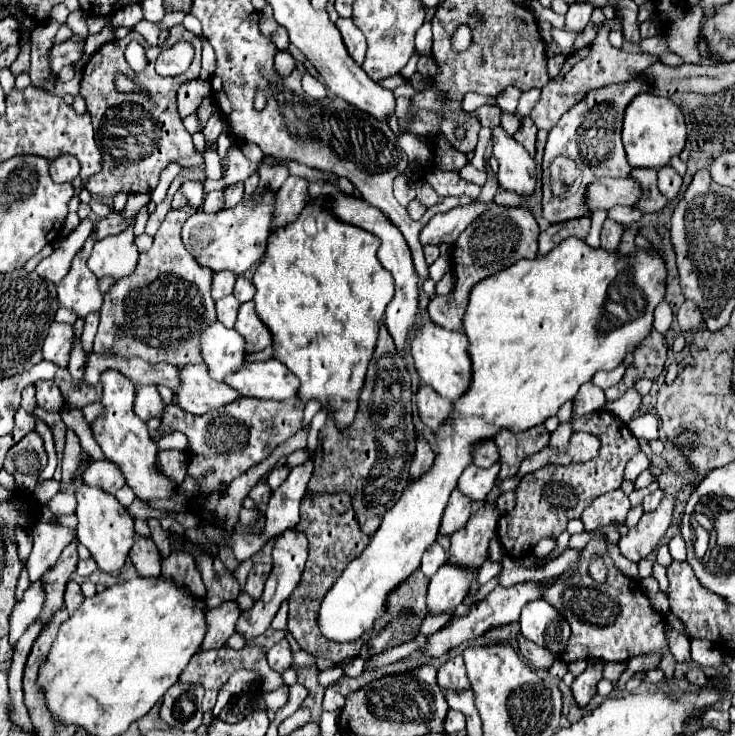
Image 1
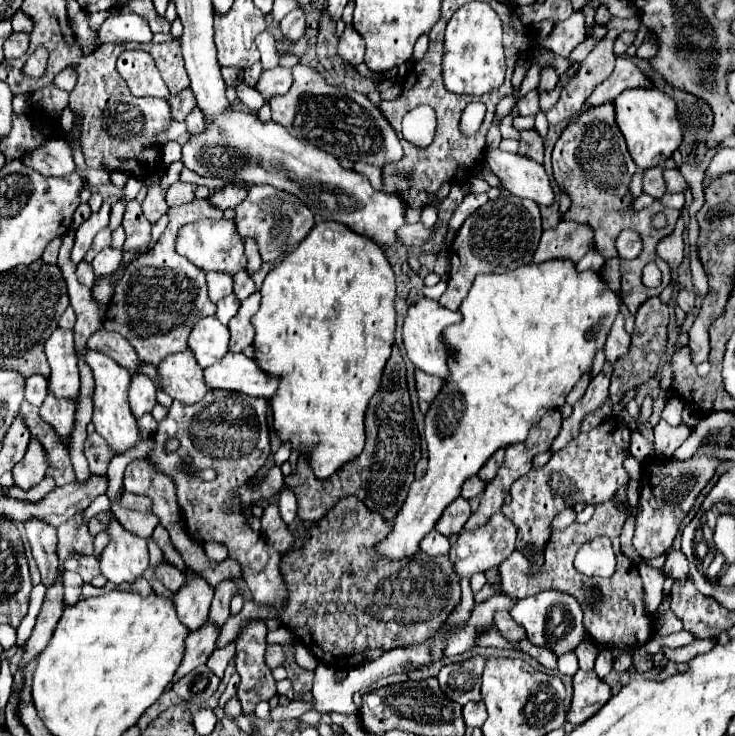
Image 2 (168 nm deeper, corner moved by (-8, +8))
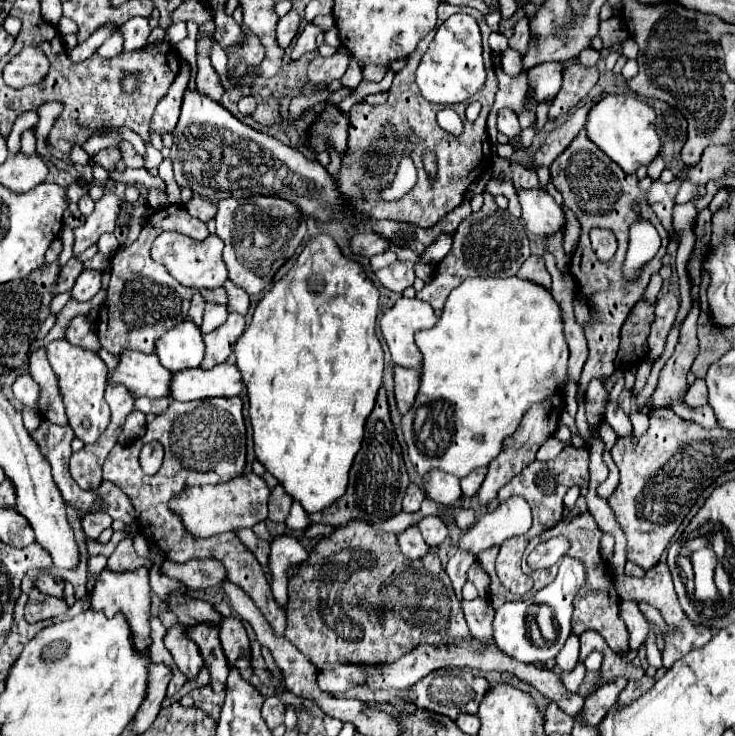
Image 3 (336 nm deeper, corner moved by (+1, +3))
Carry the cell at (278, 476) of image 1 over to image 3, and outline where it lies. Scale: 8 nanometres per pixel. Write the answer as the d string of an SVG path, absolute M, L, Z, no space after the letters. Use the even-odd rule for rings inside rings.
M240 475L220 485L202 485L182 491L170 501L170 509L178 513L186 529L196 537L212 537L224 531L236 531L240 527L252 527L264 521L268 515L268 495L270 489L260 475Z

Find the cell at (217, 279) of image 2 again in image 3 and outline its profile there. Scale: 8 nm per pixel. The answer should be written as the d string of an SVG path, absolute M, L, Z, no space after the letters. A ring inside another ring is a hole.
M194 293L194 297L192 297L192 305L190 305L190 311L188 311L190 321L194 321L196 325L200 325L200 323L202 323L204 307L206 307L206 299L202 299L200 293Z

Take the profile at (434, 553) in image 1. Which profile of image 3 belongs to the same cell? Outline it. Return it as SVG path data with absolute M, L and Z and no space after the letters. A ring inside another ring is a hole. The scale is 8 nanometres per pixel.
M416 525L398 535L398 545L408 559L422 559L426 553L430 553L430 545L424 543L420 529Z

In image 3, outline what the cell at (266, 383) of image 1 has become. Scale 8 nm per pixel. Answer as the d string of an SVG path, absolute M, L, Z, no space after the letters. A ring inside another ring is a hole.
M220 363L212 369L186 369L172 375L170 395L176 401L196 401L208 397L236 397L246 391L236 365Z

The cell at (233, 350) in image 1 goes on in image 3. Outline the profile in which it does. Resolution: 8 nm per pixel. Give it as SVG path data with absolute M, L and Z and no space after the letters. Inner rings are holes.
M184 321L170 329L156 343L156 355L168 371L184 371L190 367L200 367L204 359L206 343L202 331L196 323Z

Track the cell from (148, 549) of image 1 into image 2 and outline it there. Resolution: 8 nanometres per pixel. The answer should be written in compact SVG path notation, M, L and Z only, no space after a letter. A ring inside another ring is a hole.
M163 562L161 566L157 566L157 568L155 568L155 574L157 574L157 578L163 582L163 586L165 586L167 590L171 590L173 594L177 594L177 592L181 590L181 586L185 584L183 574L181 574L175 566L171 566L171 564L167 564L167 562Z

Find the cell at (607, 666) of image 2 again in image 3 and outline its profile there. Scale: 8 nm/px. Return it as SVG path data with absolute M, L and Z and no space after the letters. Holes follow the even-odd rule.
M578 663L574 671L570 671L566 677L562 677L562 683L566 685L566 689L568 689L568 691L578 693L578 689L580 689L580 685L582 685L584 677L586 677L586 667L584 667L582 663Z

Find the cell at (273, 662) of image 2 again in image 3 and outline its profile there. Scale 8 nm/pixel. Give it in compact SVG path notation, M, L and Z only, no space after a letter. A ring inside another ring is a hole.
M222 615L222 627L220 627L220 643L228 657L228 665L236 665L242 673L242 677L250 679L254 675L252 669L252 657L250 657L250 639L246 635L244 625L238 617L224 617Z

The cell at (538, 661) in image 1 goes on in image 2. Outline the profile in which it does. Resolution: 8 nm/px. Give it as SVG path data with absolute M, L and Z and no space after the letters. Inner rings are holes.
M495 612L493 622L505 640L509 640L509 642L523 640L523 630L519 630L519 626L515 626L515 622L511 622L507 612Z

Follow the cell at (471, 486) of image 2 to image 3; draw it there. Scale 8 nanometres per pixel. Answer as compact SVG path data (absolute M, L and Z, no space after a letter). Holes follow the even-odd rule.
M442 471L430 473L430 481L424 485L424 491L428 497L432 497L436 503L442 505L452 505L462 497L460 479Z

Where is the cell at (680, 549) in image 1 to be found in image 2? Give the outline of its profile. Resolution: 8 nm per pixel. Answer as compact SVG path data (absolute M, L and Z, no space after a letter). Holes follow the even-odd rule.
M671 550L667 554L667 562L665 562L665 566L661 570L663 570L663 576L665 578L677 580L677 582L683 582L683 580L689 578L687 558L683 558L683 552L681 550Z

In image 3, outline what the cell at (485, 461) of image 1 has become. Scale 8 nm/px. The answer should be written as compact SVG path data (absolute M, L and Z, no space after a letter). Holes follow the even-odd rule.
M486 467L474 469L474 471L472 471L468 477L460 479L460 485L462 485L462 495L464 495L466 499L474 497L474 495L478 493L480 485L484 483L484 479L486 479Z

